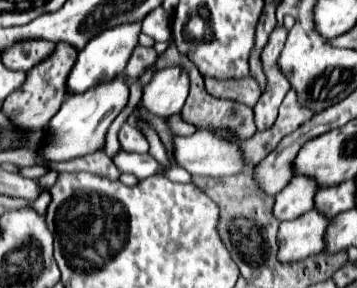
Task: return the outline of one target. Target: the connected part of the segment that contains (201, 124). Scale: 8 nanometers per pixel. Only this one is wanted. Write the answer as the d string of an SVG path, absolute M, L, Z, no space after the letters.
M173 37L170 39L170 47L166 49L166 53L158 57L156 69L164 69L164 67L170 67L170 65L180 65L180 67L184 67L184 69L190 73L190 95L188 95L188 99L186 99L186 105L184 105L182 113L180 113L186 123L194 125L194 127L200 129L200 131L226 131L226 129L230 129L232 133L236 133L236 137L238 137L240 141L244 141L244 139L248 139L248 137L252 137L252 135L256 133L254 111L252 111L250 107L242 105L242 103L224 101L224 99L214 99L212 95L208 95L208 93L204 91L204 83L202 83L202 79L198 77L198 71L196 71L194 63L188 61L182 53L176 51Z

